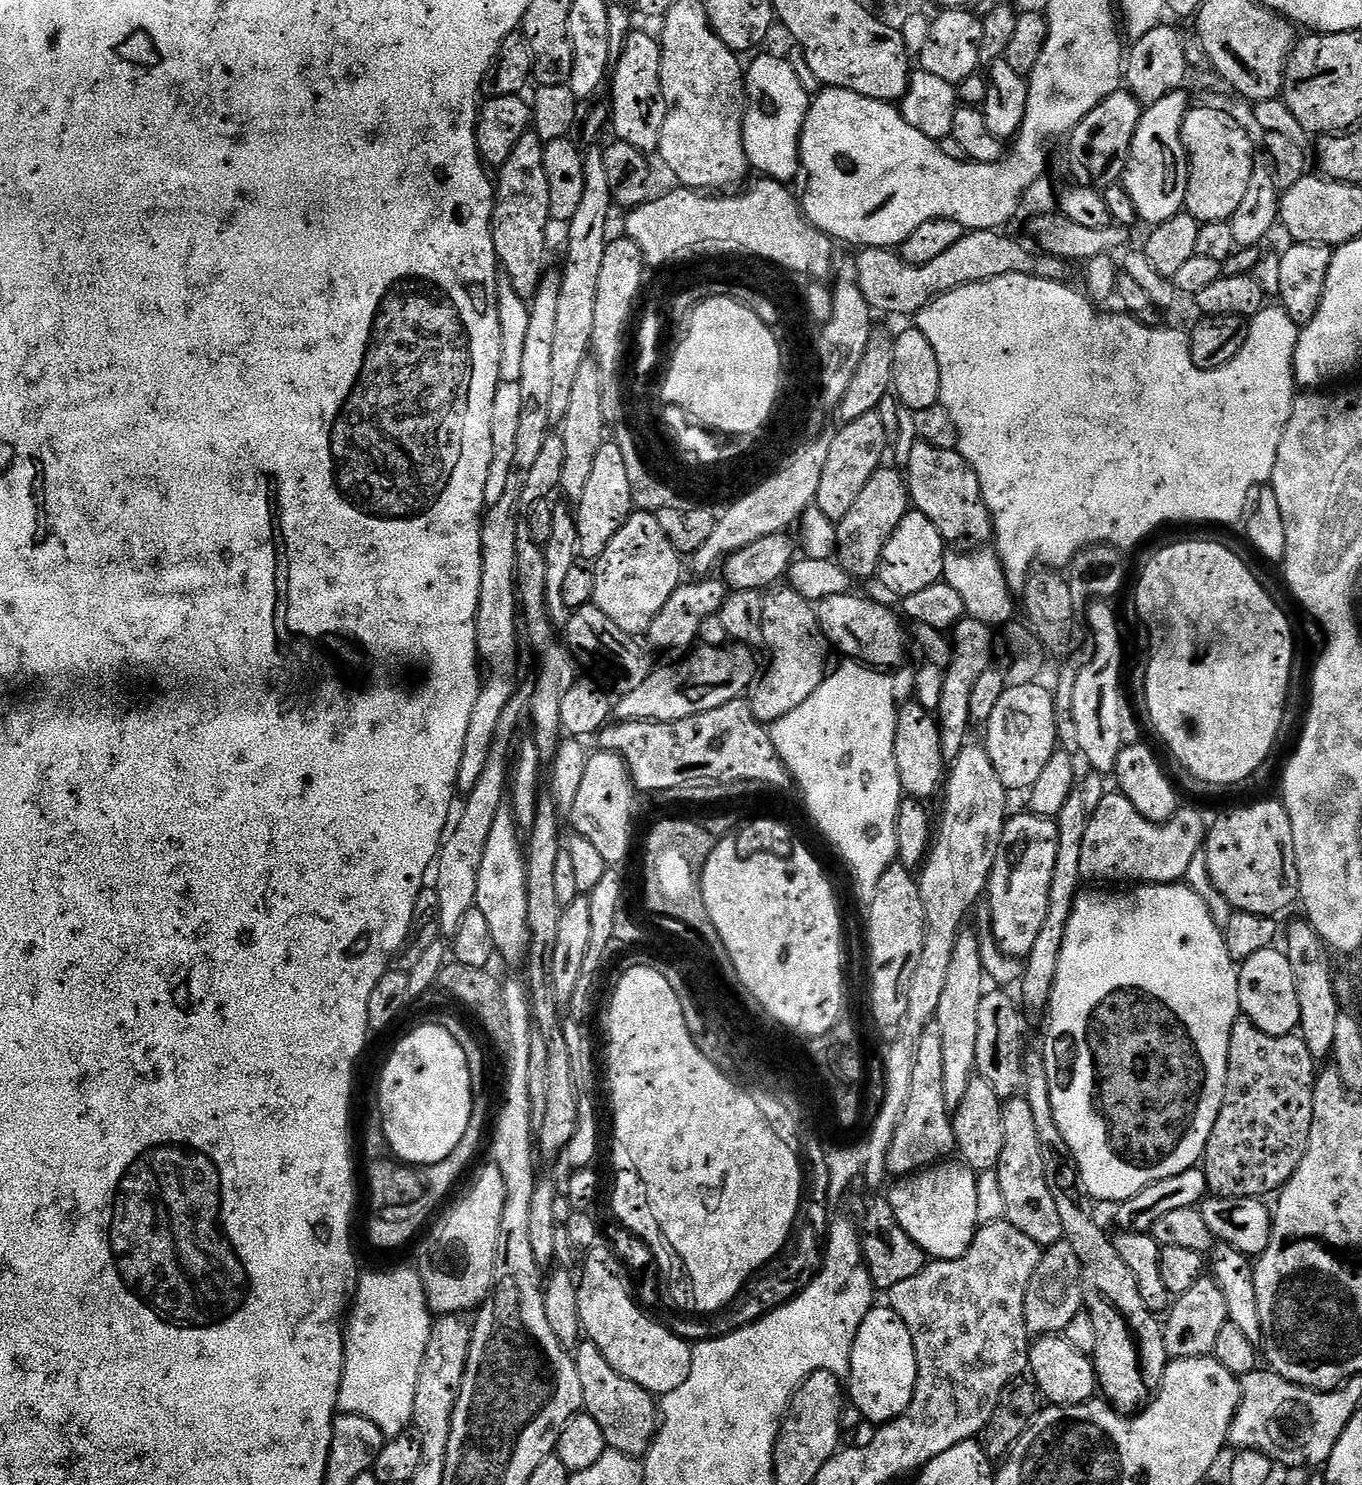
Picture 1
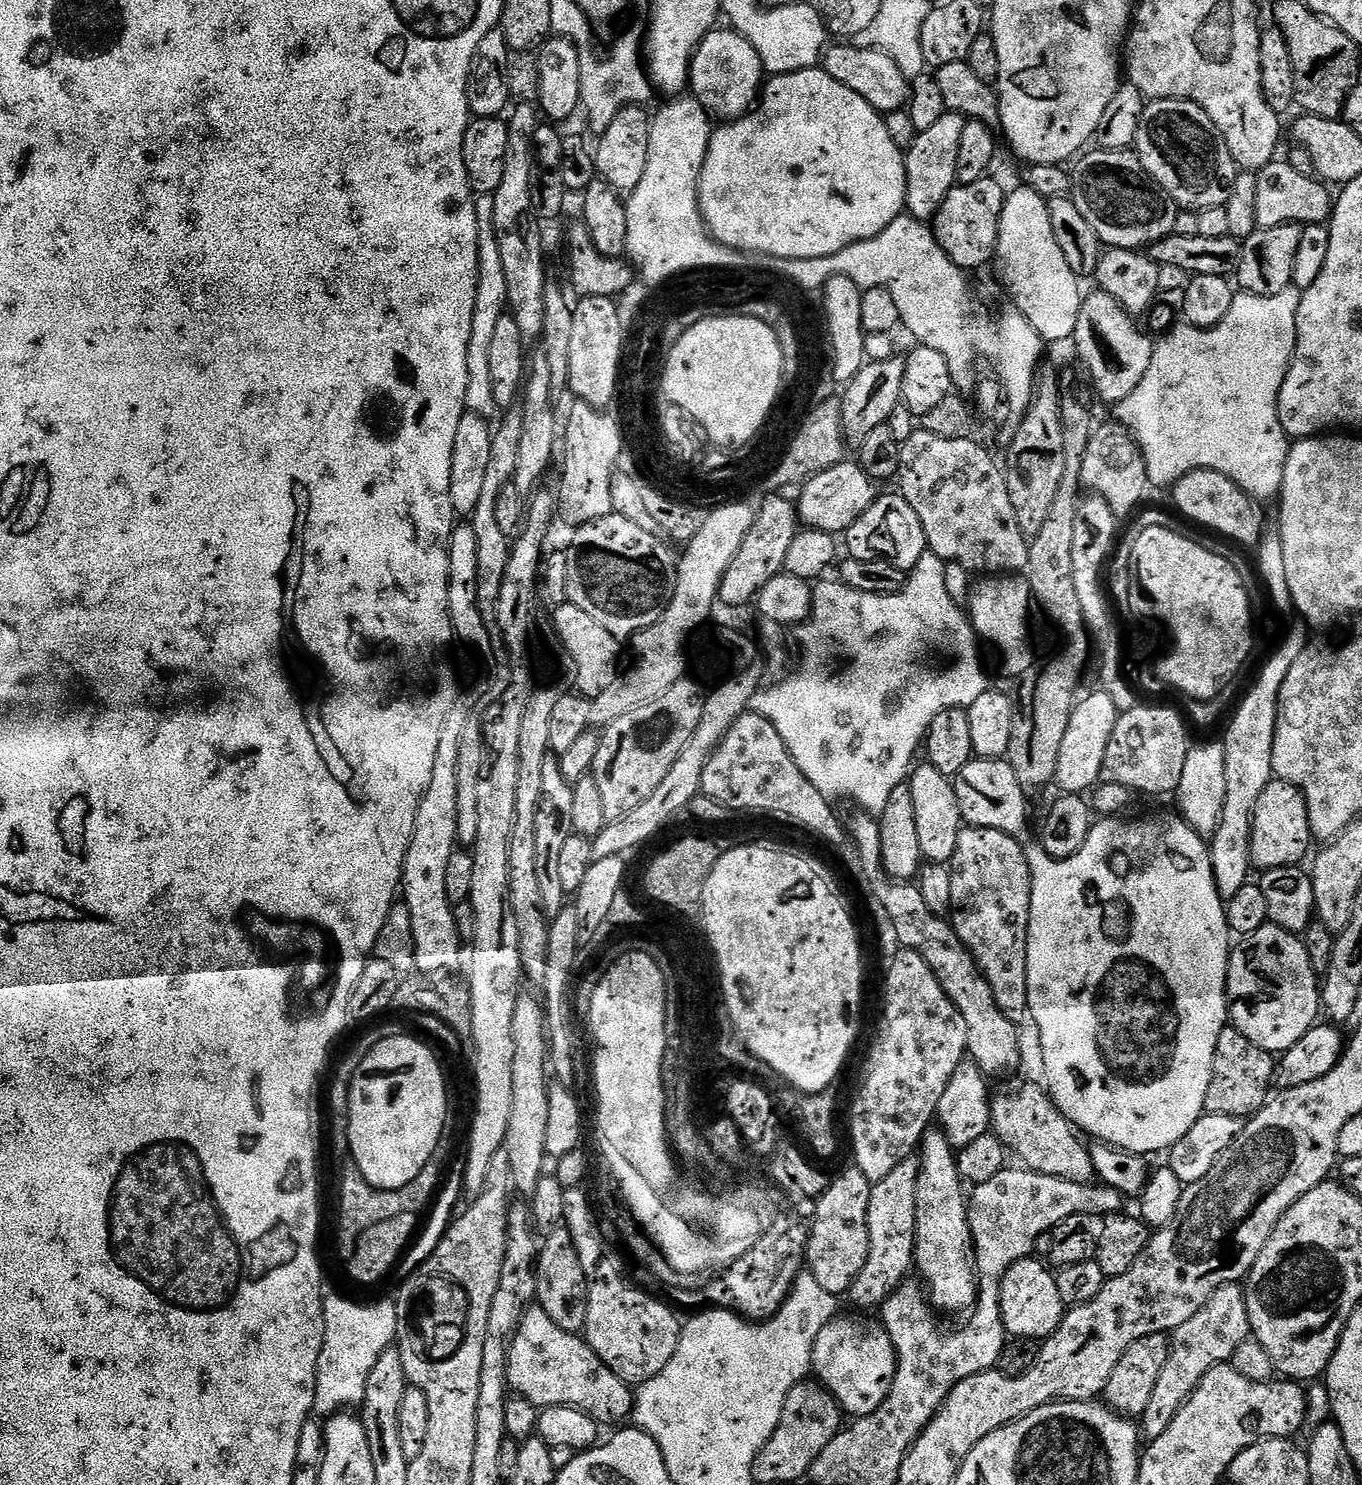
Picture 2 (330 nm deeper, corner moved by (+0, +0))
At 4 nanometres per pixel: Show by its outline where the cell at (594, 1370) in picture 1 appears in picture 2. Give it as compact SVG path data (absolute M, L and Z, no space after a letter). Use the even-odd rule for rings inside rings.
M559 1230L553 1236L547 1237L539 1249L536 1262L536 1300L538 1307L546 1310L550 1318L554 1318L554 1326L562 1326L562 1330L567 1332L583 1333L588 1313L588 1275L582 1270L578 1250L567 1230Z

